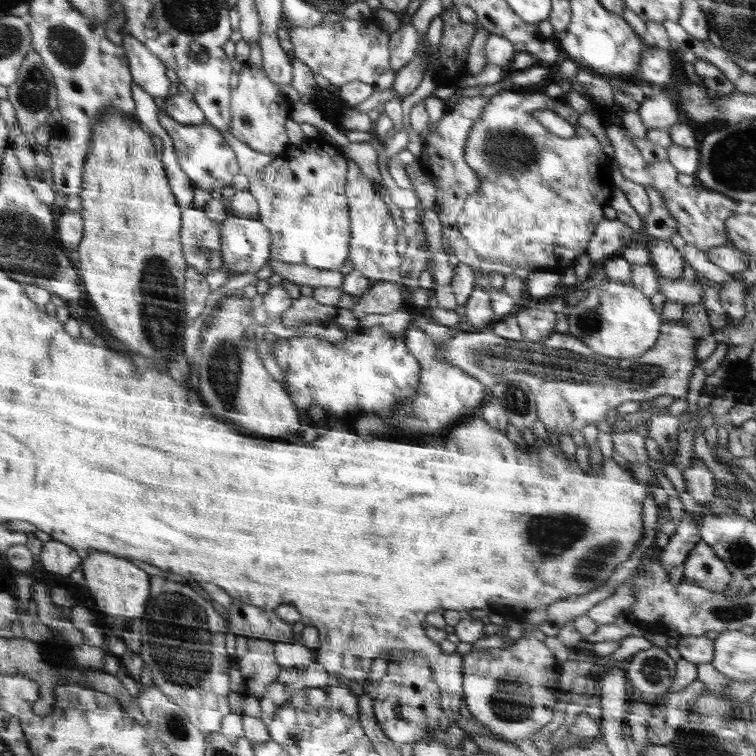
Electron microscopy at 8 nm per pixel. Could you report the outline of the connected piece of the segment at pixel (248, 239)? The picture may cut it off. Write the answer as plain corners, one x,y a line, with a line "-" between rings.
232,214
219,224
221,230
221,251
223,266
234,272
256,273
271,258
271,238
259,218

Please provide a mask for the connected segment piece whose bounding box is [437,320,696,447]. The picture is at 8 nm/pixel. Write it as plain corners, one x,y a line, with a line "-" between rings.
666,321
661,326
661,336
652,349
636,358
610,358
598,354
592,347
585,345
581,339
566,333
552,333
546,340
532,341
521,338
519,341
502,338
490,328
485,332
455,331
455,335
443,344
437,344
437,358
474,375
478,382
494,387
502,382
519,381
525,383
535,395
537,419
548,431
549,446
559,446
563,434
572,436
574,431
582,431
589,424
598,424
608,417
608,412
616,410
628,401
652,401
660,396
678,399
688,392
688,382
696,366
696,340
690,330
680,321

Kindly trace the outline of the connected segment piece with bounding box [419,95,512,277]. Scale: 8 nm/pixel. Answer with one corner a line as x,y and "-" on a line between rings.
477,96
460,99
453,107
445,111
444,116
439,120
436,131
423,142
424,150
420,155
420,168
422,172
435,184
437,191
436,204
433,210
437,211
438,218
442,223
442,235
449,241
451,253
460,260
460,263
467,264
476,272
489,274
500,272
505,277
512,274
512,266
500,268
496,262
486,261
480,258
472,248
469,247
465,238
459,232
457,217
460,216
465,202
482,186
482,179
477,171
472,170
465,159
465,145
469,138
469,132
477,124
481,114
485,112
485,106
489,104
490,97

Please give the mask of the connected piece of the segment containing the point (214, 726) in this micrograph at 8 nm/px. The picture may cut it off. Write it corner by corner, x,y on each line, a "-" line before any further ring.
154,576
154,598
150,598
150,606
146,606
146,614
140,620
142,648
139,656
150,668
154,686
184,709
204,738
218,732
222,718
230,712
228,674
232,662
224,648
224,618
190,586

